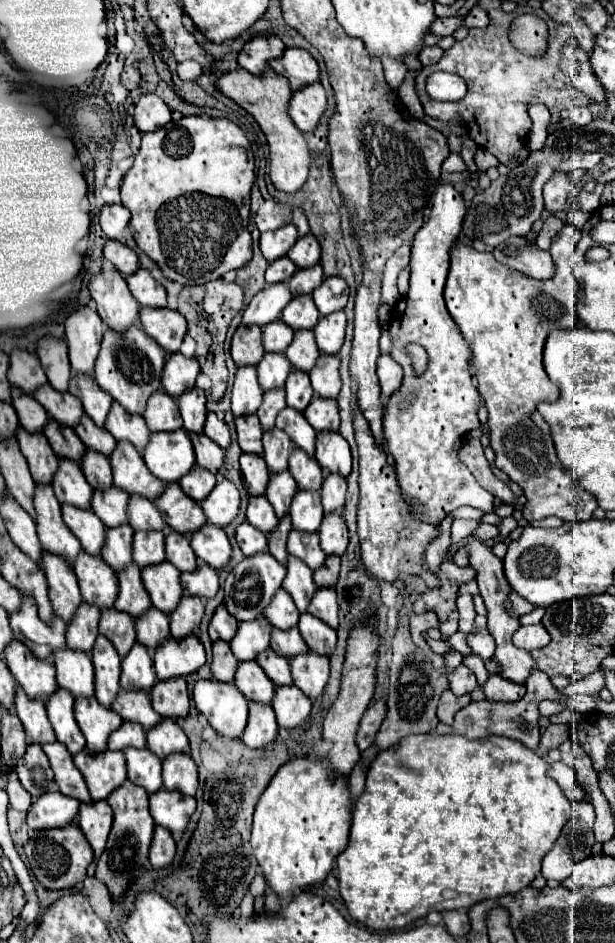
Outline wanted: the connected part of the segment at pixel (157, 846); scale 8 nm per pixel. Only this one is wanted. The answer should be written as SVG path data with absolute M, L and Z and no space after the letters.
M156 825L148 859L154 869L162 869L174 859L174 837L168 829L162 829L160 825Z

